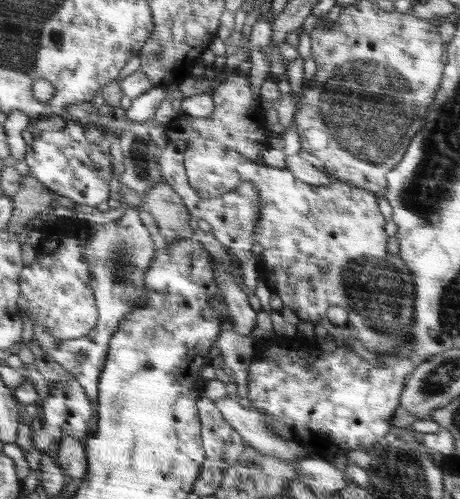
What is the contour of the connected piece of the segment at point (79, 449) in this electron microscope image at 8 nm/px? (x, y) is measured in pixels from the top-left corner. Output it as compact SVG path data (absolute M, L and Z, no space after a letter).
M62 436L58 448L56 461L67 479L80 483L86 475L86 468L88 468L84 442L76 436Z

